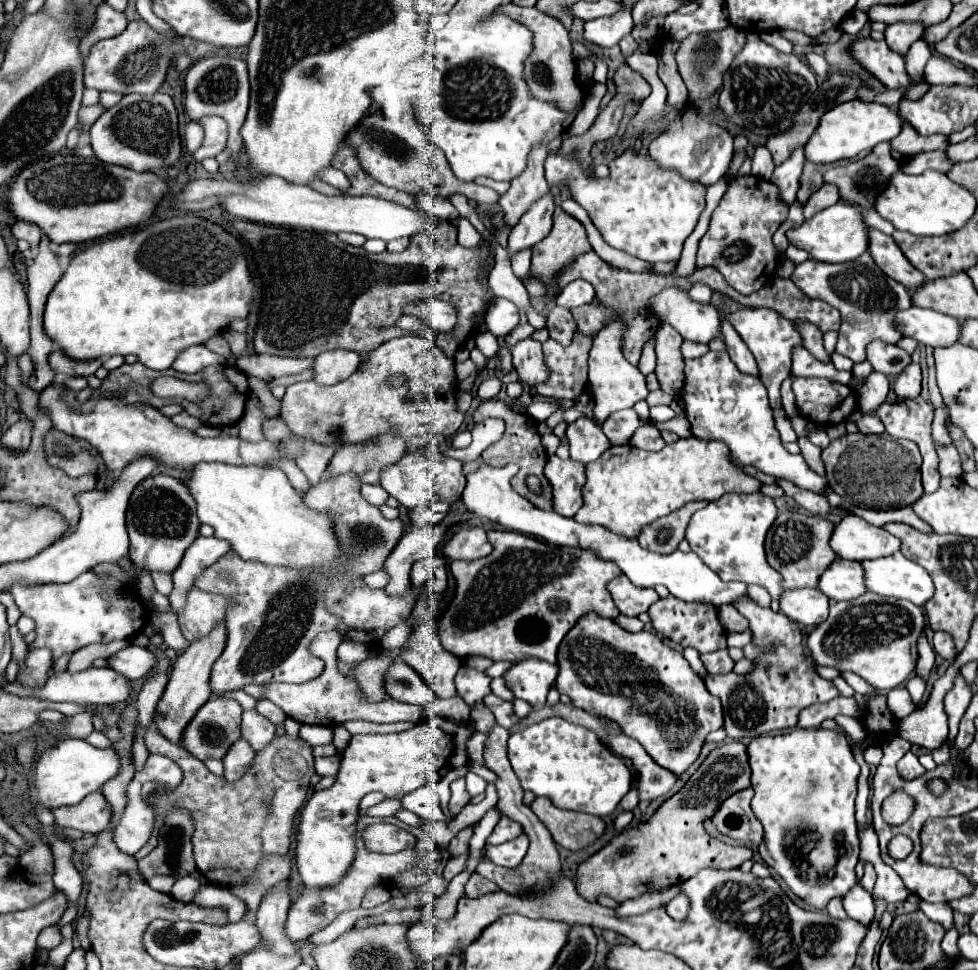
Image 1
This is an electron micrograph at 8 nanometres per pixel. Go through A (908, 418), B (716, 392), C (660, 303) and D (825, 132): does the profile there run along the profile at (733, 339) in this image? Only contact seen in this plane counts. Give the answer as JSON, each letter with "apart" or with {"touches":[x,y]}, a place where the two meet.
{"A":"apart","B":{"touches":[738,367]},"C":{"touches":[720,325]},"D":"apart"}

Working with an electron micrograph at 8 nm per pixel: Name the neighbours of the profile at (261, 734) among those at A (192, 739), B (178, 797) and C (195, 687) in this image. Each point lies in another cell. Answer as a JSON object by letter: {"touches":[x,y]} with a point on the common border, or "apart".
{"A":{"touches":[240,723]},"B":{"touches":[267,744]},"C":"apart"}

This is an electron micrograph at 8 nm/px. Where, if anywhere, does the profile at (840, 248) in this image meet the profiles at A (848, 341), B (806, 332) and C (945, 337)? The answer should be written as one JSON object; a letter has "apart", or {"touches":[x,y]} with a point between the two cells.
{"A":{"touches":[837,262]},"B":"apart","C":"apart"}

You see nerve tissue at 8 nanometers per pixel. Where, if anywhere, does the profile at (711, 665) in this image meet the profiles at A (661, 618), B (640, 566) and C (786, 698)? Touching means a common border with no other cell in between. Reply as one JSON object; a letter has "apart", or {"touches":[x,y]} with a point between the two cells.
{"A":{"touches":[713,650]},"B":"apart","C":{"touches":[719,673]}}

